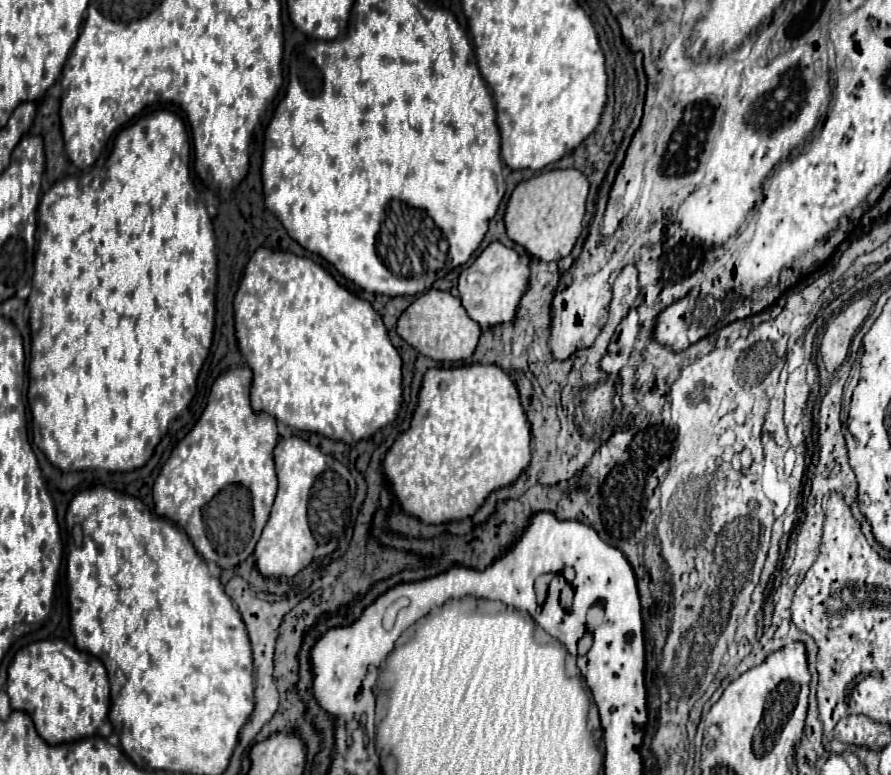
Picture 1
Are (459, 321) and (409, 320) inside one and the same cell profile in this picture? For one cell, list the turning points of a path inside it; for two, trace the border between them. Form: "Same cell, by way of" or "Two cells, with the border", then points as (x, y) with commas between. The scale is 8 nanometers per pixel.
Same cell, by way of (436, 312)

